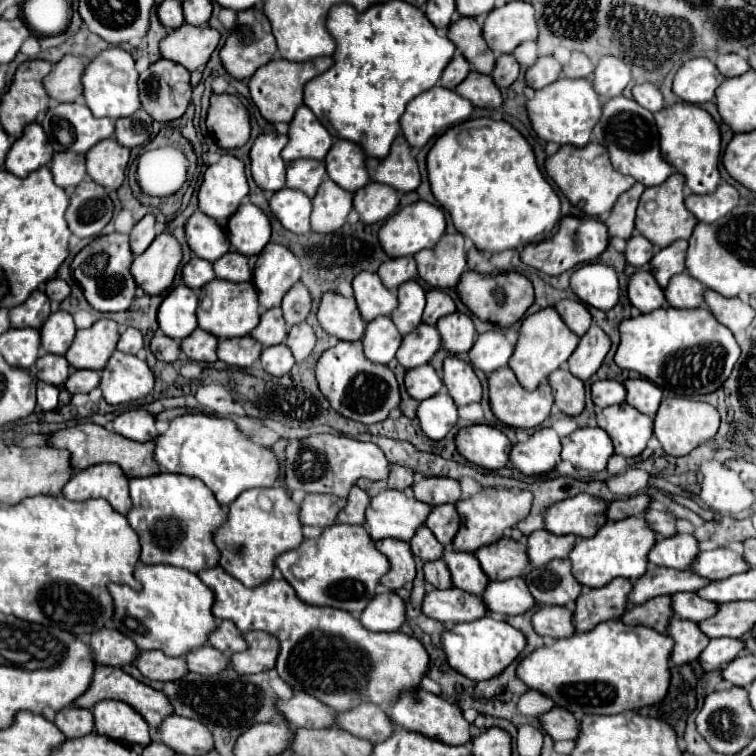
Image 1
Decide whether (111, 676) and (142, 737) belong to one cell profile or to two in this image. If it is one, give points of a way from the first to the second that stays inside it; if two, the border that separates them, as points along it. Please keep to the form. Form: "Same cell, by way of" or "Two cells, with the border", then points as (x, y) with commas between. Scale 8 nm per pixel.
Two cells, with the border (91, 710), (98, 701), (103, 701), (104, 699), (124, 701), (124, 703), (131, 705), (144, 717), (149, 726), (151, 726)

